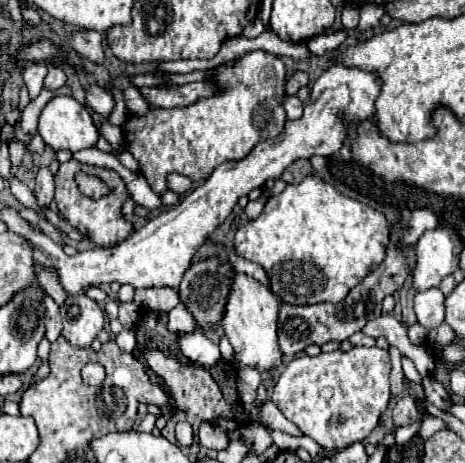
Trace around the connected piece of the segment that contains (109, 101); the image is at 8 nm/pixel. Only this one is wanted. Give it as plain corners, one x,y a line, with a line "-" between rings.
90,86
86,98
88,98
88,106
92,106
102,116
110,116
110,112
114,110
114,98
100,86

